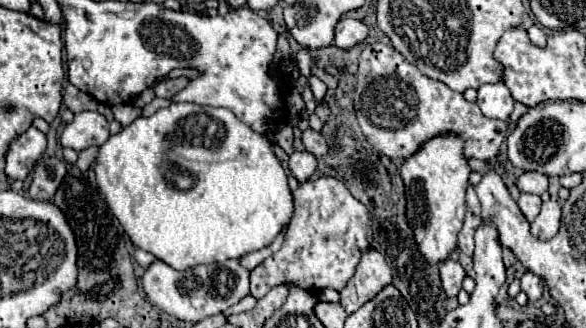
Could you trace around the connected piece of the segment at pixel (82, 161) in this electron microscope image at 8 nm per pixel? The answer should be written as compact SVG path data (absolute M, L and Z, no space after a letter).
M95 146L79 152L79 158L77 158L77 164L75 164L75 166L77 166L79 170L87 170L87 168L91 166L91 162L95 160L95 154L97 154L97 148L95 148Z

